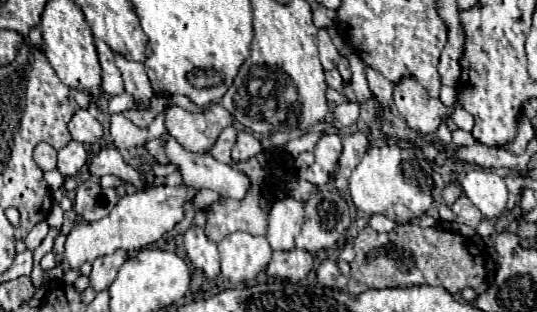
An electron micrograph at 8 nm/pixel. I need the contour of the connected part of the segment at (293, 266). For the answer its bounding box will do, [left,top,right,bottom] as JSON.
[267,250,313,280]

